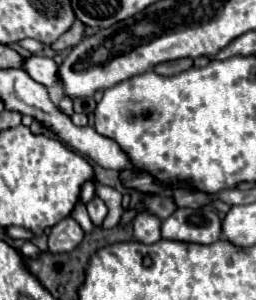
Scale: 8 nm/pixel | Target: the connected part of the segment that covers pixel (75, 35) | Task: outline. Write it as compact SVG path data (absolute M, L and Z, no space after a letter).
M77 20L55 44L51 44L51 48L55 50L55 52L63 52L65 48L73 48L75 44L79 44L81 42L81 36L83 36L83 30L85 30L85 26Z

